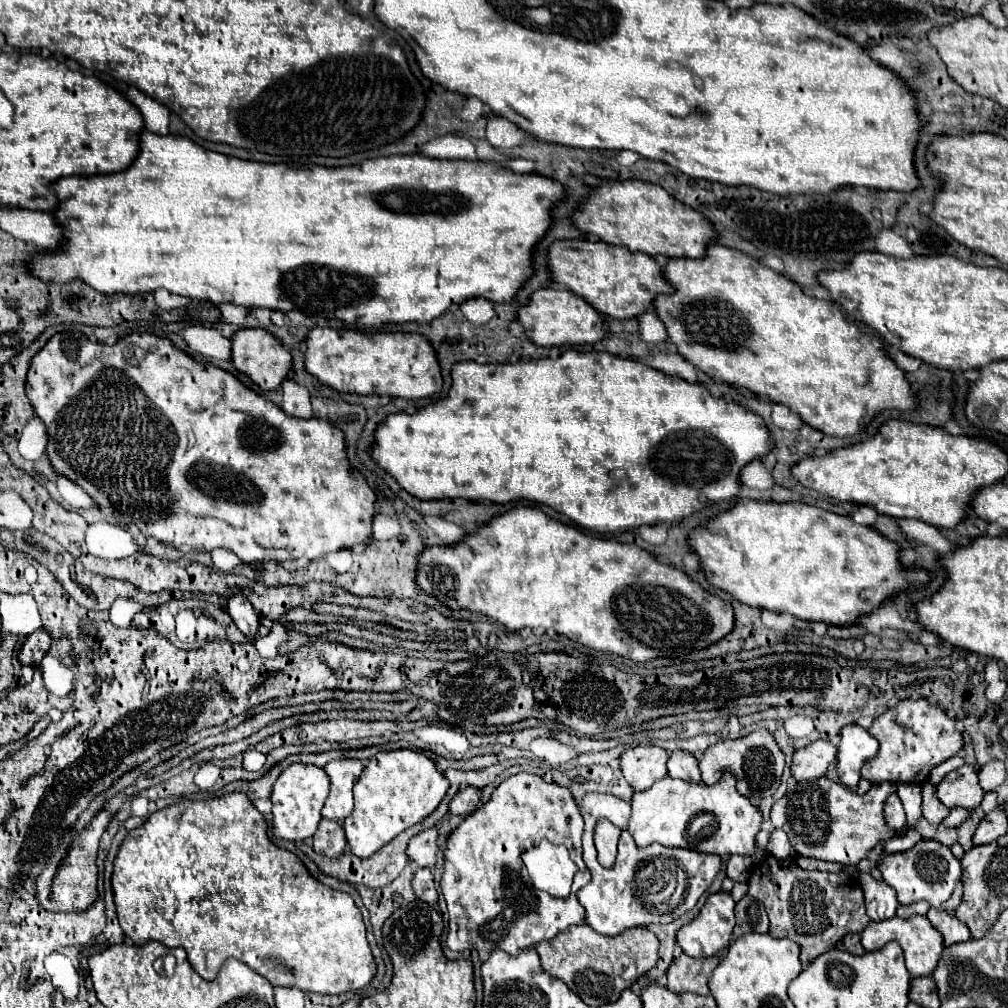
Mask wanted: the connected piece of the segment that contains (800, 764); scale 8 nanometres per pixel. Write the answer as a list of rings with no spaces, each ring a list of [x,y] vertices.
[[[815,741],[803,749],[797,749],[791,759],[791,775],[797,781],[819,779],[825,775],[825,769],[835,761],[837,747],[831,741]]]

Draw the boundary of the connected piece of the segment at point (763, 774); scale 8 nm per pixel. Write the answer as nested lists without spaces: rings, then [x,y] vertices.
[[[757,729],[751,735],[739,739],[719,739],[715,745],[711,745],[705,751],[703,759],[699,761],[701,779],[705,785],[717,783],[721,773],[729,771],[737,779],[737,791],[747,799],[751,799],[753,803],[757,803],[759,797],[767,797],[777,791],[783,767],[785,767],[785,757],[767,729]]]

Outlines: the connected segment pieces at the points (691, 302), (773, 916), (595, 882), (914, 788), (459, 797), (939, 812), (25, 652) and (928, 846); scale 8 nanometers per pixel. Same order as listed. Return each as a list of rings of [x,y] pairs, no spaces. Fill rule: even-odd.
[[[715,243],[715,245],[711,245],[707,249],[707,255],[703,259],[689,259],[689,257],[669,259],[667,267],[663,269],[663,273],[669,279],[669,283],[675,285],[677,293],[675,295],[659,295],[655,299],[655,313],[665,323],[669,341],[677,345],[679,353],[689,363],[693,363],[699,371],[707,373],[711,379],[717,379],[717,381],[723,381],[723,383],[729,383],[729,385],[735,385],[735,387],[741,387],[741,389],[749,389],[751,393],[755,393],[759,397],[767,397],[773,403],[781,403],[781,405],[789,407],[791,411],[799,413],[801,419],[807,425],[823,431],[825,435],[835,435],[835,437],[849,437],[849,435],[861,433],[883,409],[897,409],[897,411],[915,411],[917,409],[919,401],[917,401],[915,393],[911,391],[911,385],[909,385],[907,377],[905,377],[905,371],[899,369],[897,363],[887,355],[885,345],[883,345],[883,341],[879,337],[871,339],[861,327],[857,327],[855,323],[847,321],[845,315],[839,311],[839,307],[835,303],[827,303],[827,301],[821,301],[821,299],[805,295],[801,285],[797,285],[789,277],[785,277],[785,275],[781,275],[781,273],[761,265],[755,257],[745,255],[739,249],[731,249],[731,247]]]
[[[765,857],[749,877],[749,895],[765,905],[769,915],[769,935],[787,937],[799,945],[799,959],[807,967],[817,955],[835,947],[847,933],[861,933],[869,923],[863,891],[855,877],[847,873],[807,871],[793,857]]]
[[[587,793],[579,803],[579,813],[585,821],[583,829],[583,861],[591,873],[589,885],[585,885],[577,895],[585,907],[585,923],[601,935],[619,935],[631,927],[647,927],[651,923],[671,923],[683,913],[691,911],[699,897],[709,889],[717,873],[721,871],[721,857],[707,855],[691,849],[669,849],[663,845],[637,847],[627,831],[627,821],[631,807],[627,801],[617,799],[615,795]],[[599,817],[609,819],[621,829],[619,853],[615,865],[605,869],[597,861],[597,851],[591,839],[593,825]]]
[[[901,783],[899,785],[899,797],[903,801],[903,807],[907,811],[907,827],[909,829],[915,829],[915,823],[919,821],[921,817],[921,785],[915,785],[915,783]]]
[[[467,787],[461,789],[449,803],[449,813],[451,815],[469,815],[479,807],[481,799],[479,799],[479,789],[475,787]]]
[[[923,783],[923,787],[925,787],[925,791],[923,791],[923,817],[931,825],[939,825],[949,815],[949,809],[941,807],[941,803],[937,803],[937,795],[933,795],[931,783]]]
[[[37,629],[35,633],[31,633],[21,651],[19,651],[19,661],[21,665],[31,665],[31,667],[37,667],[41,663],[41,659],[47,655],[51,647],[51,635],[45,631],[45,629]]]
[[[919,841],[913,849],[903,853],[887,855],[879,865],[883,873],[883,881],[889,883],[897,891],[897,899],[901,905],[909,905],[915,901],[929,901],[931,907],[955,911],[957,903],[961,903],[961,863],[951,855],[949,847],[937,841]],[[955,891],[955,903],[945,903]]]

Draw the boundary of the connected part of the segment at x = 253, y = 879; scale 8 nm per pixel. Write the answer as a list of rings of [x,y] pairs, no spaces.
[[[233,791],[233,793],[221,795],[221,797],[215,797],[209,801],[181,801],[177,805],[169,805],[165,809],[151,813],[147,823],[133,829],[125,837],[123,845],[119,847],[119,853],[113,861],[111,889],[113,889],[115,907],[117,907],[117,919],[119,919],[119,925],[125,933],[125,937],[129,937],[135,945],[141,945],[147,941],[159,941],[167,947],[183,947],[191,967],[205,981],[213,981],[217,977],[223,961],[229,957],[239,959],[241,963],[245,963],[247,967],[251,967],[253,971],[263,975],[275,987],[277,985],[299,987],[301,991],[313,991],[313,993],[321,993],[321,995],[337,995],[337,993],[345,993],[351,989],[361,989],[375,977],[375,961],[373,961],[371,949],[367,945],[363,917],[361,917],[361,911],[355,907],[355,901],[351,899],[351,895],[343,893],[343,891],[335,891],[335,889],[315,881],[309,875],[309,871],[305,869],[305,865],[293,853],[271,843],[271,839],[267,837],[267,825],[265,825],[263,815],[253,807],[253,803],[247,799],[245,793]]]

